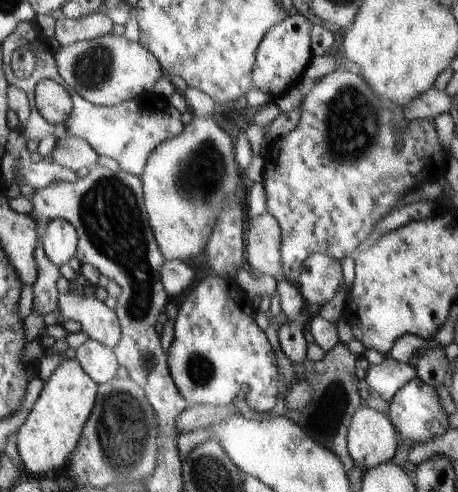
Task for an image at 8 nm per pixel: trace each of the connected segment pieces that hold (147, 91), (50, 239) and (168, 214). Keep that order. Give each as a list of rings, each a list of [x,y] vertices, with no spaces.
[[[113,32],[89,41],[59,45],[55,52],[58,72],[68,90],[93,105],[113,107],[136,97],[153,94],[152,88],[164,70],[156,57],[139,42]]]
[[[52,219],[39,229],[45,255],[58,268],[75,257],[78,235],[75,226],[66,219]]]
[[[194,87],[185,88],[182,94],[188,103],[193,121],[178,136],[159,144],[150,153],[141,181],[148,220],[162,256],[166,261],[181,260],[186,263],[196,260],[205,251],[225,201],[235,194],[239,182],[243,181],[235,159],[234,142],[213,119],[213,100]]]

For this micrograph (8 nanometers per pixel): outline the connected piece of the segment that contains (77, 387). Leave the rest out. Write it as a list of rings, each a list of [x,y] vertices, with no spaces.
[[[63,359],[44,382],[28,418],[14,434],[23,468],[30,476],[52,476],[66,466],[94,408],[98,387],[99,384],[84,372],[76,359]]]

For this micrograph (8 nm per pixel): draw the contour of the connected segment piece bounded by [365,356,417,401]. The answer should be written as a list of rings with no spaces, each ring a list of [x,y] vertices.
[[[388,356],[381,365],[370,366],[366,381],[371,393],[379,394],[385,401],[390,401],[407,382],[417,377],[413,361],[399,363],[390,360]]]

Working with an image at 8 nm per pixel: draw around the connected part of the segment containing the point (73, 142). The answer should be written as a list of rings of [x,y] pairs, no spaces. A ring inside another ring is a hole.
[[[66,137],[56,142],[50,159],[76,172],[80,168],[90,169],[98,164],[98,156],[99,154],[84,139]]]

